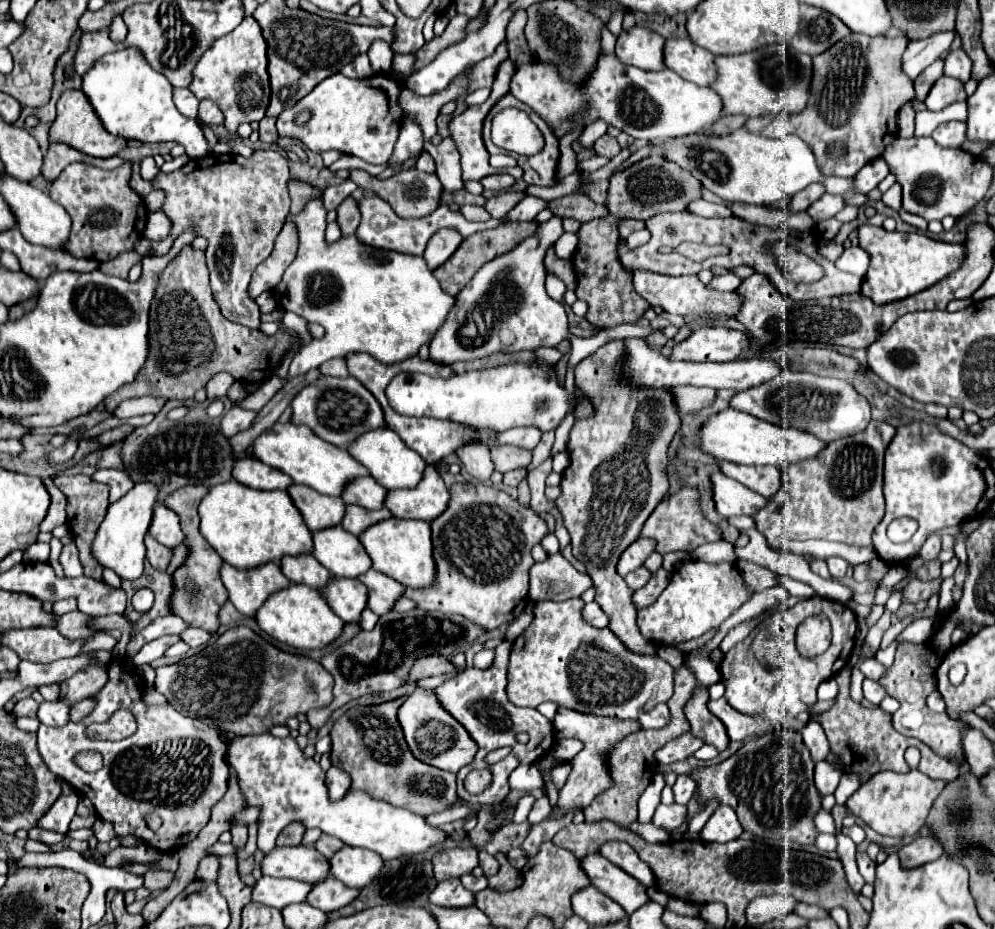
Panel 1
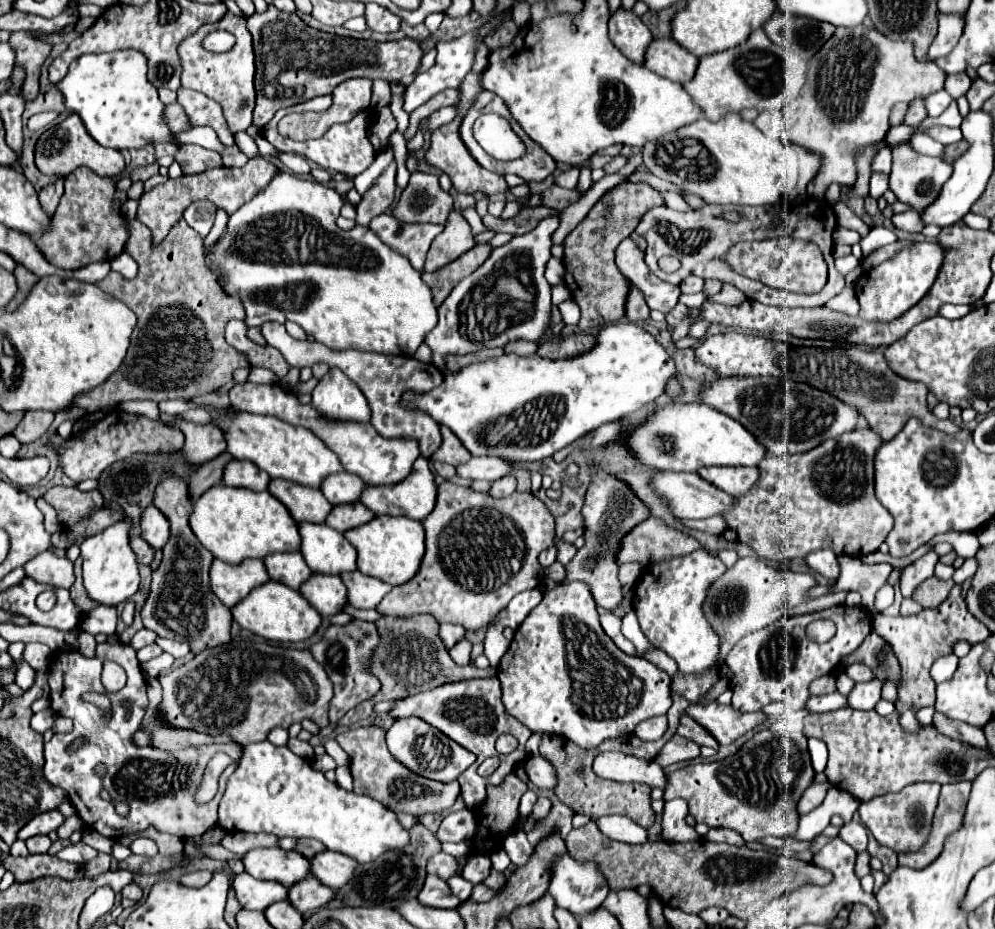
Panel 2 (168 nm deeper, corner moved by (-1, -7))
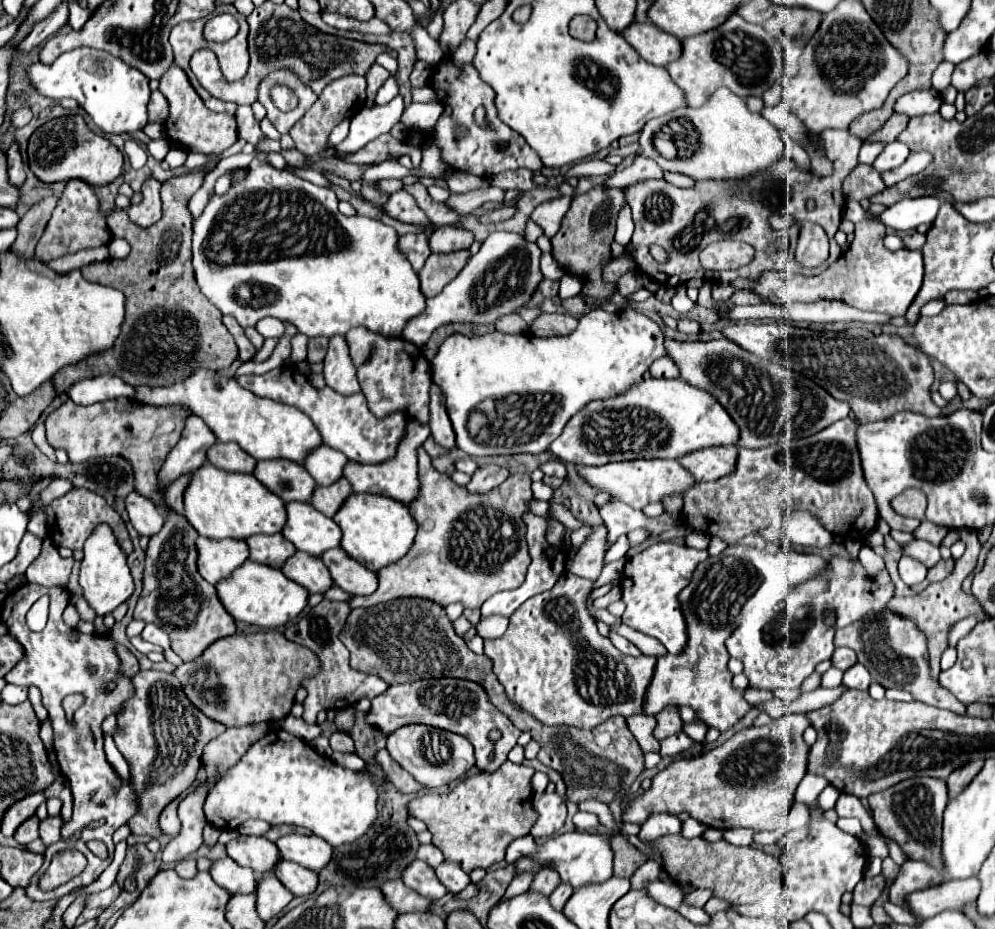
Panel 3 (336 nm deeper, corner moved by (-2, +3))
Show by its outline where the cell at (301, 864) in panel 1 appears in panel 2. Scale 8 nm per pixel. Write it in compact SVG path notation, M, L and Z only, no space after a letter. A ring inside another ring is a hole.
M259 847L247 851L243 857L245 871L255 879L279 881L285 887L309 877L309 859L297 851L283 851L279 847Z

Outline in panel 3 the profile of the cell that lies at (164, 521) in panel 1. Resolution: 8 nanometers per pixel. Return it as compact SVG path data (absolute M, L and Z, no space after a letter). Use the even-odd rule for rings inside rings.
M132 491L128 497L126 497L126 511L130 515L130 523L134 525L134 529L140 533L140 535L146 535L146 537L152 537L156 535L162 525L164 525L164 515L158 511L158 507L142 497L140 493Z

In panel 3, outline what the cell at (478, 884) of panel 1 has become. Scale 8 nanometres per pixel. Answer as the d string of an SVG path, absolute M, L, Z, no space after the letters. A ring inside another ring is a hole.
M444 861L442 865L436 867L436 875L450 893L460 893L470 883L470 877L458 865L448 863L448 861Z

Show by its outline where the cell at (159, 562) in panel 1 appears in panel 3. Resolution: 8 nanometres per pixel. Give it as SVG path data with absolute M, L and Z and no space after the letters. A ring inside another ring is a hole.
M72 489L68 495L56 499L54 503L46 505L46 513L48 513L48 533L52 537L52 513L54 513L54 521L60 529L60 535L56 537L56 545L64 545L68 549L82 549L86 537L92 533L92 529L98 525L98 523L108 523L112 529L114 529L114 535L118 537L118 543L122 547L122 551L126 555L130 555L134 551L134 545L132 545L132 539L130 539L130 533L126 529L126 523L122 521L122 517L114 511L114 507L110 507L106 503L106 499L94 491L88 491L88 489Z

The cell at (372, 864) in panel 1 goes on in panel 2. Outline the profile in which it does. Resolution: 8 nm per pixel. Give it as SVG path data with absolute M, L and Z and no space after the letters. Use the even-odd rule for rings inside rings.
M321 851L313 859L309 859L309 875L331 889L343 887L355 869L357 869L355 859L349 859L347 855L333 851Z

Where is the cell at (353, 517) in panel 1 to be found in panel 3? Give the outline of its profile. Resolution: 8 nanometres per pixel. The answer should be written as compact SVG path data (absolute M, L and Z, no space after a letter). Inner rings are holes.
M342 477L340 481L328 485L328 487L316 487L314 495L310 499L310 503L322 511L328 517L334 517L338 513L338 509L344 505L344 501L352 495L354 491L350 489L350 483Z

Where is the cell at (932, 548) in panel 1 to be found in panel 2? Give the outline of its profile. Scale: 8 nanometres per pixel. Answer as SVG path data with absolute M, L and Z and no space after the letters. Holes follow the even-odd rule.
M929 551L923 557L919 557L915 563L911 563L909 567L903 569L903 573L901 573L901 593L903 593L903 597L911 597L913 591L917 589L917 585L933 575L937 559L939 557L933 551Z

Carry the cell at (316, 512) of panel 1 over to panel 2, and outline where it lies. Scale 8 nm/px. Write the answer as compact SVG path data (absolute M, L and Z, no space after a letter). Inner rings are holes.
M271 479L267 491L289 509L297 523L325 523L325 515L329 515L333 507L319 489L305 487L301 483L289 483L287 479Z

